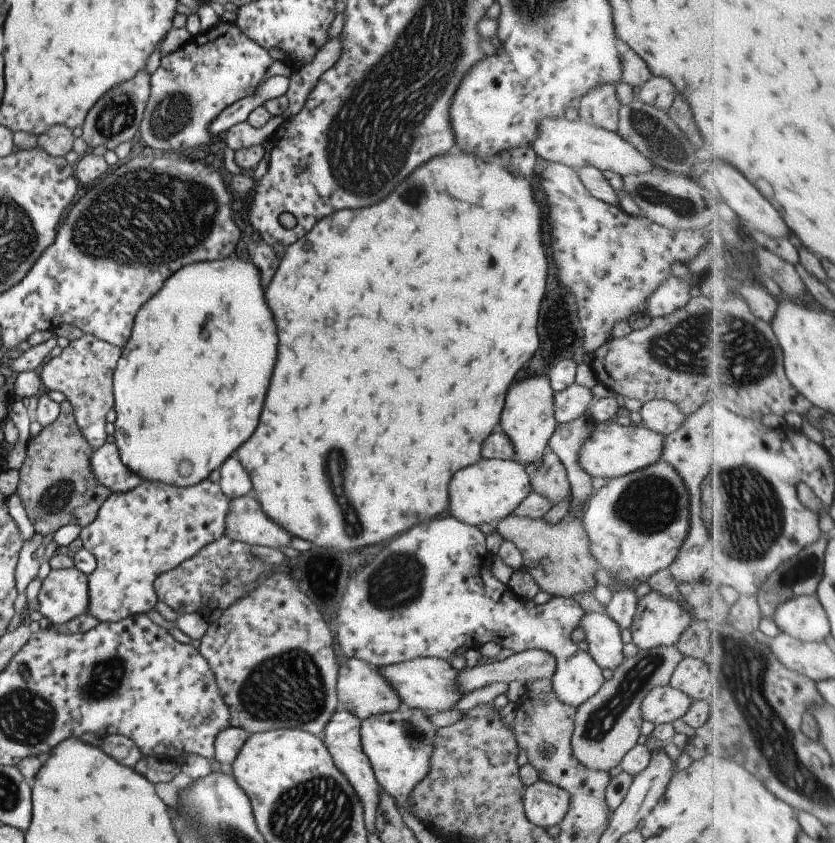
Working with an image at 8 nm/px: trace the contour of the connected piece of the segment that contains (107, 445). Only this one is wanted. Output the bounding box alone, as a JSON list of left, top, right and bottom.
[89,442,142,494]

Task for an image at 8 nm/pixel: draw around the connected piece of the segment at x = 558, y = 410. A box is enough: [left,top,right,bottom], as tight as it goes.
[553,383,591,424]

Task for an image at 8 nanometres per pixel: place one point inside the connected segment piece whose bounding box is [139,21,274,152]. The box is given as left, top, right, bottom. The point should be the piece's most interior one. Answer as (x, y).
(191, 85)

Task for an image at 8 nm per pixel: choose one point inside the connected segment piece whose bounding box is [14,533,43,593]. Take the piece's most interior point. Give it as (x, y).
(27, 565)

